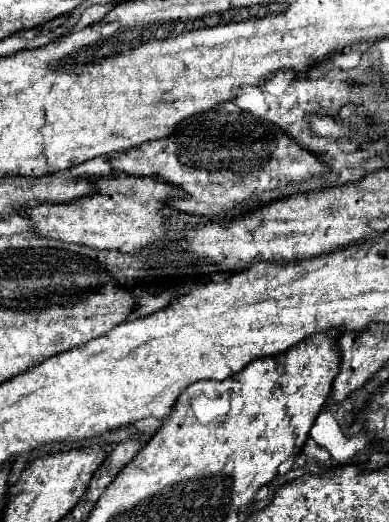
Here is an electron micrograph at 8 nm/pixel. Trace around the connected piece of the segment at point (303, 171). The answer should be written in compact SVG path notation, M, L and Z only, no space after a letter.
M224 103L218 109L198 113L194 117L190 117L188 121L184 121L172 135L158 139L158 141L142 143L140 147L126 151L122 157L112 161L114 169L126 171L130 175L160 179L164 183L184 189L188 193L188 197L176 199L170 205L176 207L178 211L192 213L192 215L206 215L206 217L216 217L216 215L222 217L238 203L244 203L250 199L260 199L264 193L290 187L292 183L310 181L312 177L316 177L316 165L326 165L326 163L318 155L314 155L308 149L300 147L298 143L290 141L290 137L284 131L280 131L278 125L256 119L234 103Z

